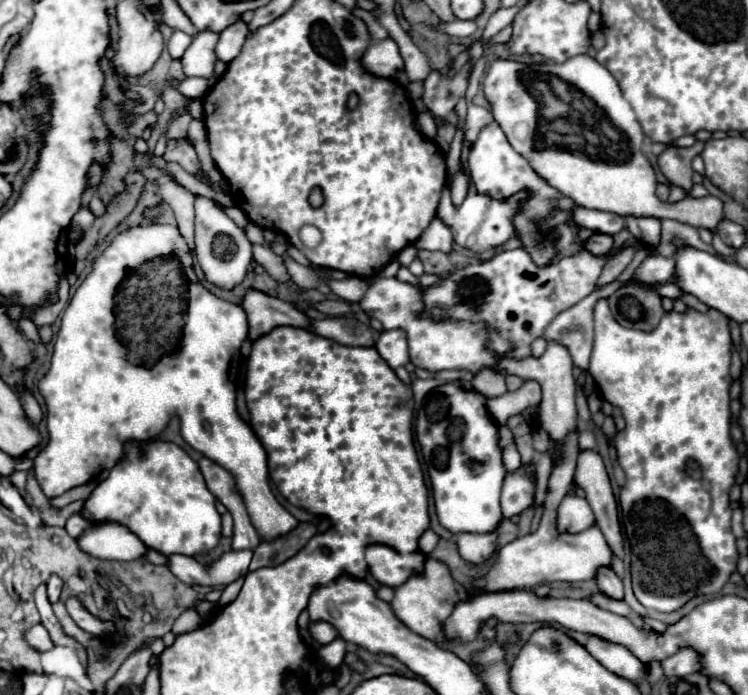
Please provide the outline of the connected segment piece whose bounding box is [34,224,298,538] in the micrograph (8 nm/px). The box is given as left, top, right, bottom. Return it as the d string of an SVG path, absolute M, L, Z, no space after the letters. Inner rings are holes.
M148 224L148 226L134 226L116 234L112 242L106 246L106 250L92 262L92 272L76 288L68 308L64 310L60 330L56 334L48 374L38 382L38 390L46 402L48 444L34 458L36 480L48 498L60 496L70 488L88 484L102 470L110 470L124 456L124 444L128 440L148 442L156 438L176 412L180 414L180 420L182 420L184 440L194 450L202 452L206 458L214 460L218 466L222 466L236 478L236 490L240 490L240 496L244 498L246 510L258 534L262 538L276 538L276 534L288 534L288 530L292 530L292 526L296 526L298 520L288 510L284 510L282 504L274 498L268 484L268 464L266 464L264 448L256 438L256 434L252 432L252 428L238 416L238 410L236 410L234 380L236 380L236 368L240 362L240 346L248 336L248 320L246 320L244 308L240 304L232 304L214 296L192 276L182 348L174 356L164 356L152 368L134 366L128 362L126 350L114 336L112 308L114 308L116 288L130 270L138 268L146 260L152 260L154 256L186 256L188 260L188 244L180 236L178 228L168 224ZM202 420L210 422L210 432L204 430Z

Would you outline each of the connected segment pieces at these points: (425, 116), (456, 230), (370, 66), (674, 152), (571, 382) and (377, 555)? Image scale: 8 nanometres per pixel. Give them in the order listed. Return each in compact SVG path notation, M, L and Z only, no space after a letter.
M422 112L422 114L418 114L416 120L420 122L420 126L422 126L422 134L424 134L424 136L428 136L428 138L434 138L434 136L436 136L436 122L434 122L434 118L432 118L430 112Z
M470 186L464 202L460 206L452 204L450 202L450 192L448 188L442 190L442 196L440 196L440 204L438 204L438 216L446 222L446 226L452 230L454 234L454 242L462 248L468 248L476 254L482 254L490 248L496 248L496 246L502 246L504 242L508 242L510 238L516 236L516 230L512 226L512 218L514 214L518 212L520 204L526 202L528 194L522 190L522 192L516 192L512 194L512 198L506 198L506 200L496 200L496 198L488 198L486 194L480 194L476 190L476 186Z
M392 38L370 42L360 62L364 62L364 70L376 74L376 78L394 78L394 74L404 68L404 60Z
M702 142L690 148L670 146L666 152L658 156L658 168L670 180L670 184L690 190L692 188L692 158L700 154L700 150L702 150Z
M550 340L546 352L540 358L534 358L534 356L524 358L524 360L506 358L506 360L500 360L494 370L500 374L516 374L522 380L536 380L542 386L542 402L538 406L538 418L540 418L540 426L550 434L552 440L556 440L560 444L566 438L566 434L578 426L576 380L572 374L574 364L572 364L572 358L570 358L566 346Z
M376 544L366 548L368 558L368 572L384 586L396 588L402 582L406 582L412 574L422 572L424 566L424 554L412 552L412 554L398 554L396 550Z

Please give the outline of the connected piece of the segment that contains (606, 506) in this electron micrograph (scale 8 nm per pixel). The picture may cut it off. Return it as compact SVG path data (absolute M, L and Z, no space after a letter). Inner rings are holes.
M582 450L578 454L574 482L586 492L586 500L596 516L596 526L602 530L608 546L616 556L622 558L624 552L622 552L622 534L620 534L616 498L598 452Z

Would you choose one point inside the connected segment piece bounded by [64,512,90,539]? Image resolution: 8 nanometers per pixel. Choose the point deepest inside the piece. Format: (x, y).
(76, 524)

